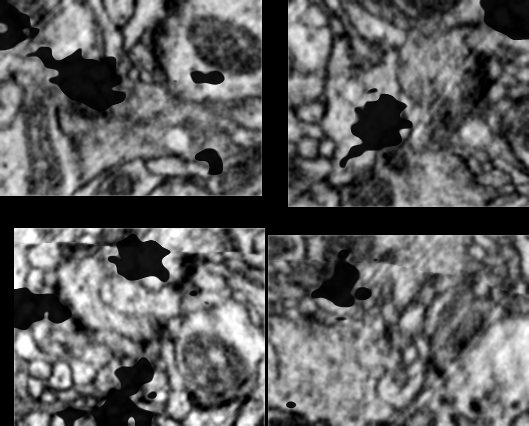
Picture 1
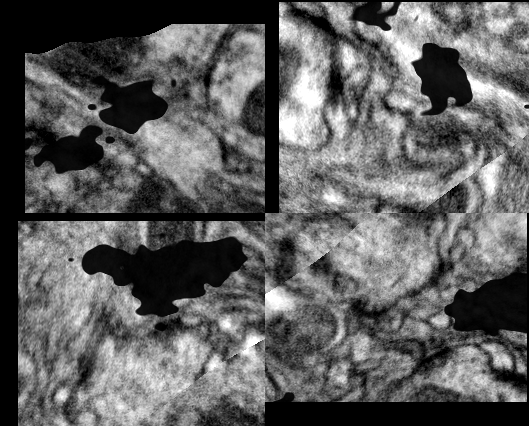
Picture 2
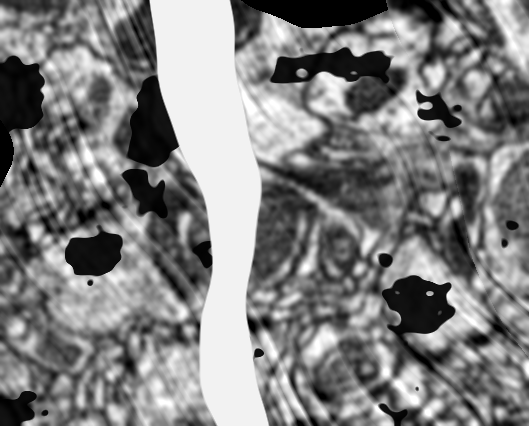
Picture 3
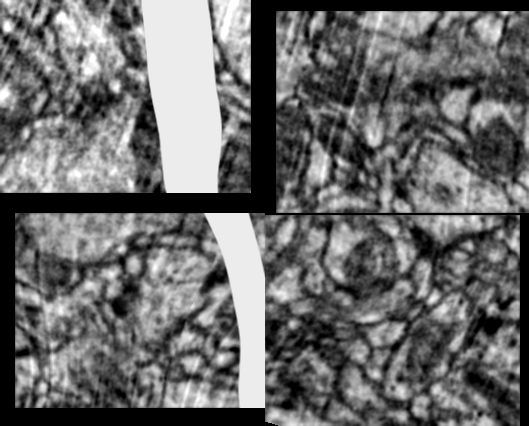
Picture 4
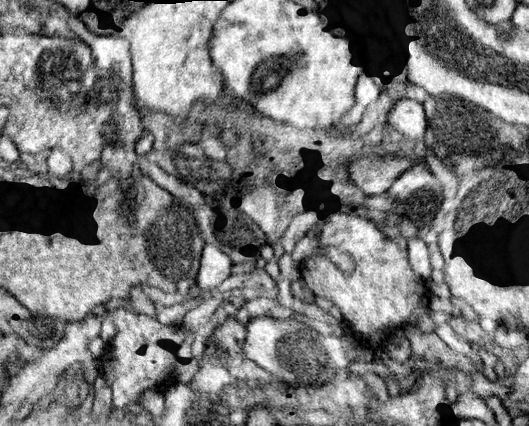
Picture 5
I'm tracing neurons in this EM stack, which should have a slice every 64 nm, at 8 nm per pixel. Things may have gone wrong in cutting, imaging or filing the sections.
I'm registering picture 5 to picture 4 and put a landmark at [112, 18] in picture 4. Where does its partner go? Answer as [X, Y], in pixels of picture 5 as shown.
[83, 107]

